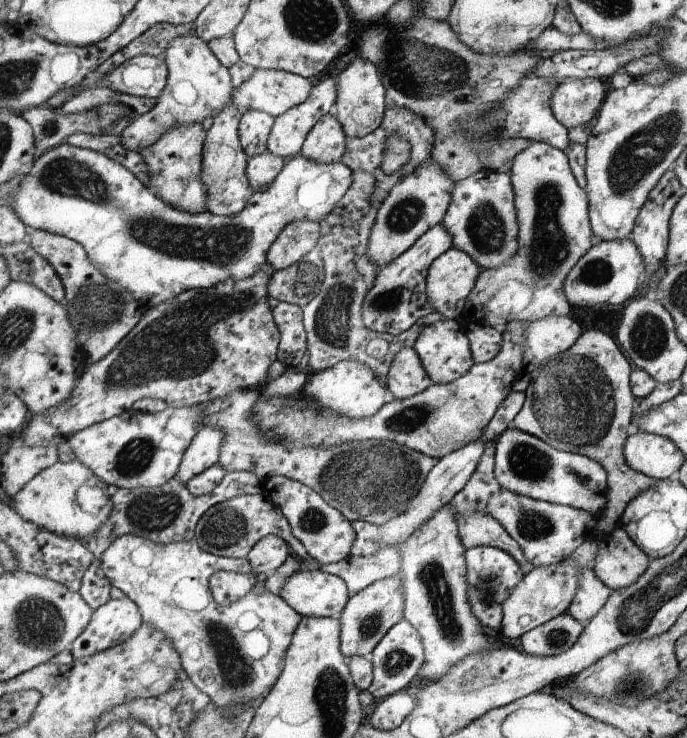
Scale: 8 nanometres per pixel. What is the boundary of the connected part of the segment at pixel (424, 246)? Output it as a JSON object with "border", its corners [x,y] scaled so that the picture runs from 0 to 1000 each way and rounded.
{"border":[[[639,304],[613,320],[592,343],[552,366],[546,389],[530,411],[530,440],[543,449],[563,451],[574,461],[581,453],[595,447],[610,431],[633,423],[622,402],[623,374],[630,355],[658,335],[661,332],[656,317],[645,304]]]}

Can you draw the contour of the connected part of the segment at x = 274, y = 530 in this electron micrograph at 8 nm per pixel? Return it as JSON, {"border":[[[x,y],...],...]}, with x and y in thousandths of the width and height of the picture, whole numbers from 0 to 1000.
{"border":[[[378,667],[371,671],[344,673],[301,691],[288,706],[284,729],[300,748],[339,757],[357,757],[364,753],[371,740],[390,725],[409,726],[429,745],[426,752],[435,753],[438,760],[453,760],[448,747],[429,728],[422,706],[415,701],[409,688],[400,686],[386,669]]]}

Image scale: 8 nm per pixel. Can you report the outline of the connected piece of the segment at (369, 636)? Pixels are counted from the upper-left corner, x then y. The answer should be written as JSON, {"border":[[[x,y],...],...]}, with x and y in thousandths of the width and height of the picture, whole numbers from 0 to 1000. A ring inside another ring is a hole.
{"border":[[[582,778],[546,789],[512,808],[495,837],[498,846],[496,883],[507,894],[517,889],[540,890],[546,878],[556,871],[557,864],[588,840],[590,808]]]}

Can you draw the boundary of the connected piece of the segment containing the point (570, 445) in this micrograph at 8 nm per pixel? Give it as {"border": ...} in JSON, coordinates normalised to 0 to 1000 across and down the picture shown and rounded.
{"border":[[[854,447],[830,474],[796,488],[779,503],[773,514],[773,531],[767,531],[764,553],[750,566],[750,577],[755,583],[776,588],[808,608],[853,617],[870,625],[886,640],[886,688],[872,703],[870,722],[885,722],[898,715],[913,686],[959,653],[952,646],[924,638],[911,626],[910,604],[921,585],[921,566],[927,554],[920,508],[918,493],[895,461],[875,447]]]}

